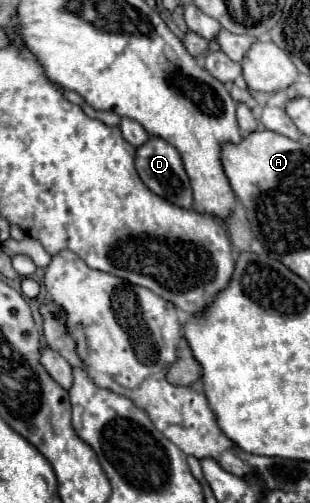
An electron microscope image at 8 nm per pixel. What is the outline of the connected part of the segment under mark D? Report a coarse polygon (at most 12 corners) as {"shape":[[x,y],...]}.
{"shape":[[160,137],[136,149],[136,171],[158,197],[192,207],[180,153]]}

